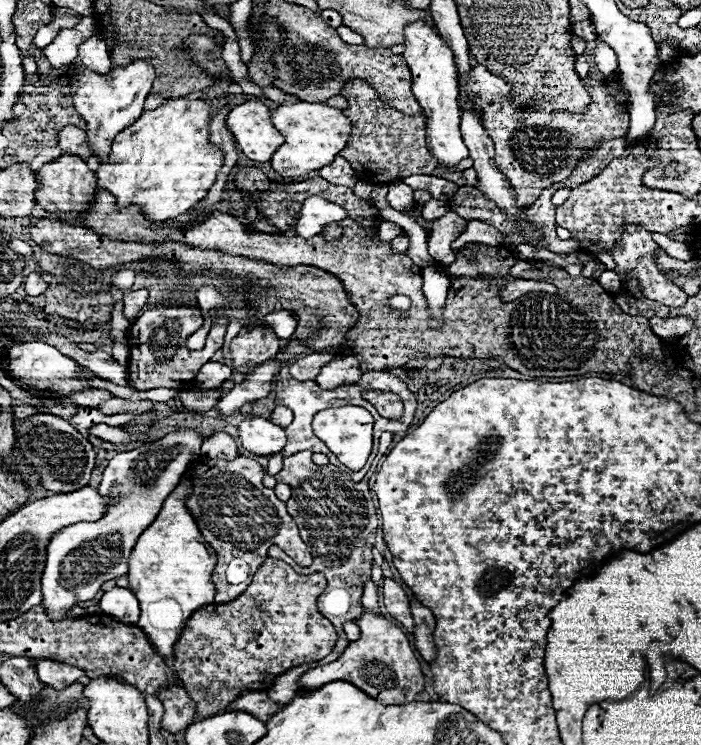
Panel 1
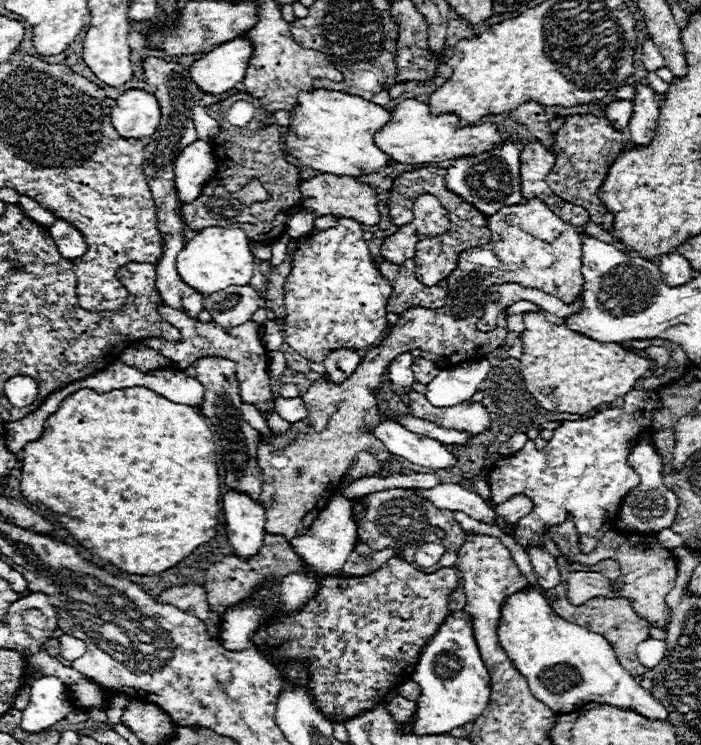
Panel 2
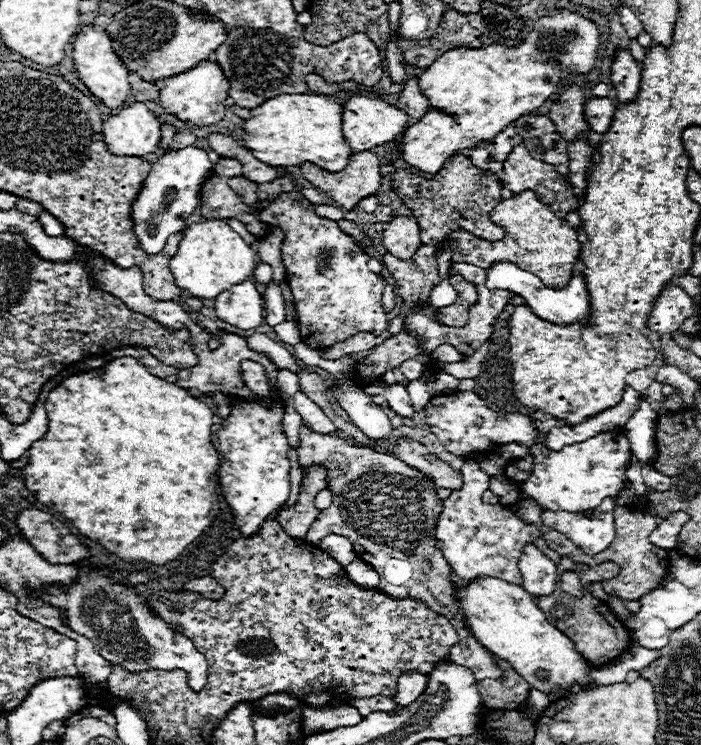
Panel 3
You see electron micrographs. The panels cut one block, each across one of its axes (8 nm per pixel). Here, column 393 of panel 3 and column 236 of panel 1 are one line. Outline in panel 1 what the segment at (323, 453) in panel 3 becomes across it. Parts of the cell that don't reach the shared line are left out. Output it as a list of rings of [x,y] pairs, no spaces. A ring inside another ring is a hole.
[[[238,456],[234,460],[196,458],[194,462],[188,464],[186,474],[190,476],[190,482],[192,482],[192,494],[186,498],[186,508],[196,520],[204,540],[216,550],[216,556],[218,556],[218,564],[212,572],[212,582],[216,588],[216,596],[214,596],[216,604],[226,604],[238,598],[238,594],[242,594],[248,588],[248,584],[252,582],[252,576],[258,572],[260,564],[264,564],[268,556],[268,548],[274,544],[280,546],[300,566],[312,564],[312,556],[306,544],[302,542],[292,516],[286,512],[286,504],[274,496],[274,490],[262,486],[262,478],[266,476],[266,470],[258,462],[246,456]]]

